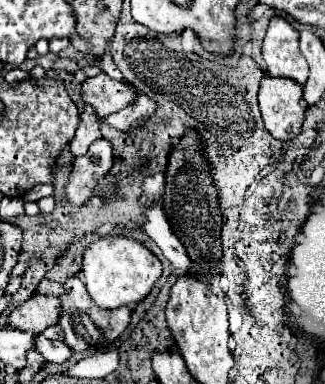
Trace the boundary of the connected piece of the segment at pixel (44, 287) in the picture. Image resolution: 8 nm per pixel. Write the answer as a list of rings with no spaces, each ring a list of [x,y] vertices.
[[[42,279],[40,285],[38,285],[38,293],[60,297],[60,295],[66,293],[66,291],[64,291],[64,285],[62,285],[62,283],[56,283],[56,281],[50,281],[50,279]]]

